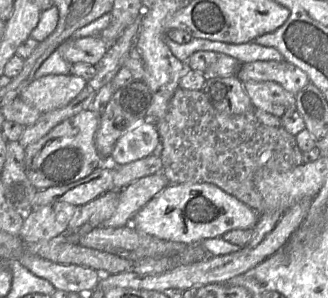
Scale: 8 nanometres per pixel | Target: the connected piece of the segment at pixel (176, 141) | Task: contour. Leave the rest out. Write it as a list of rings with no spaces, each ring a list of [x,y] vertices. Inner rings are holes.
[[[179,87],[170,100],[165,117],[154,124],[160,138],[157,153],[162,160],[162,171],[169,184],[211,183],[256,212],[261,212],[263,201],[254,183],[256,172],[262,169],[288,171],[303,164],[303,152],[298,147],[295,136],[284,129],[279,117],[254,106],[240,115],[220,113],[201,90]]]

